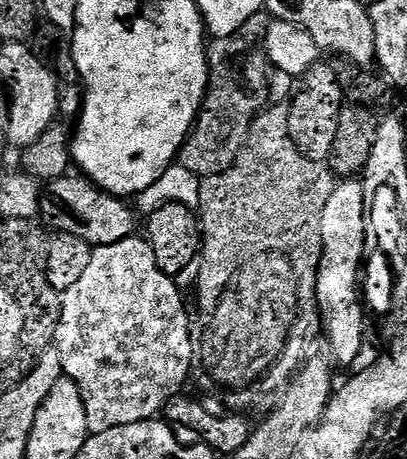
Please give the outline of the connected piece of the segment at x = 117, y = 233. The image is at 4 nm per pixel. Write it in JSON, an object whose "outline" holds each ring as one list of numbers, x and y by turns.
{"outline":[[68,174,50,181,39,202,39,216,48,229,85,238,93,246,109,246,136,235,135,216,126,199,111,195,82,174]]}

